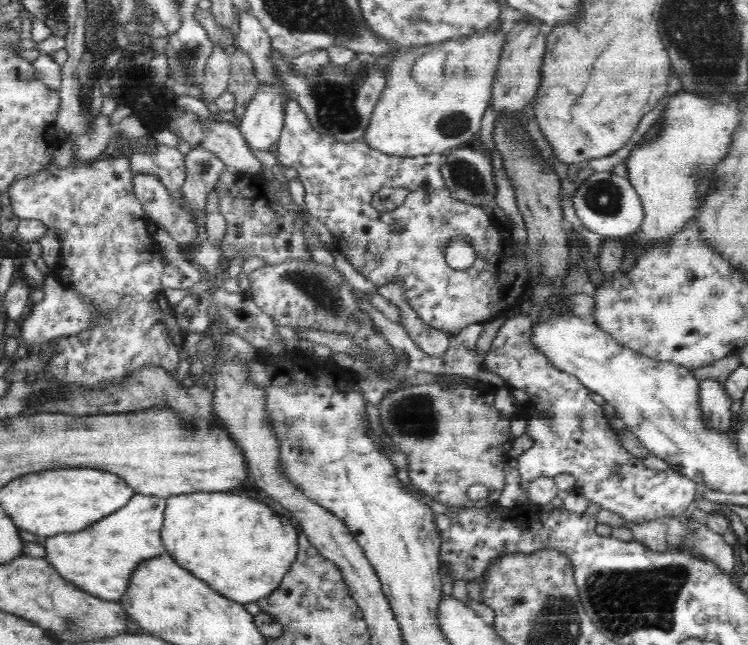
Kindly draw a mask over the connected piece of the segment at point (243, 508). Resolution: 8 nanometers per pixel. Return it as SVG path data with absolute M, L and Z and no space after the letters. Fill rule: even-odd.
M238 490L179 494L168 497L166 502L161 541L172 560L234 602L244 605L272 594L300 554L299 547L304 540L292 517L246 490L244 494L238 494Z

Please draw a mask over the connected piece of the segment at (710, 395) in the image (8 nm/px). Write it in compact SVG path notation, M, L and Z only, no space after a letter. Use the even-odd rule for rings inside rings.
M704 380L700 384L700 412L710 428L725 431L732 422L732 399L728 397L724 382Z

